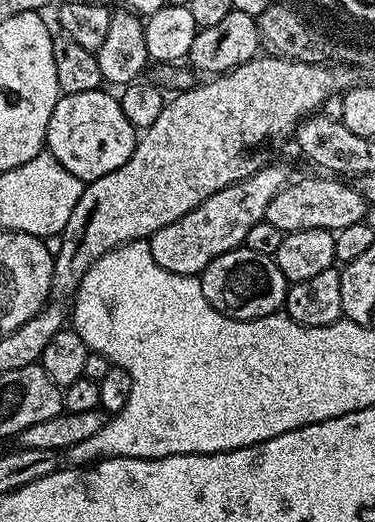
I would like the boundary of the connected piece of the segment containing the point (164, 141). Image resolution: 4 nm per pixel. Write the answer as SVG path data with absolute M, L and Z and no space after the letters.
M267 54L257 55L256 59L246 62L242 66L238 66L232 72L226 72L218 76L205 79L205 84L197 83L195 86L186 88L175 93L176 96L165 103L162 114L158 114L158 118L154 122L154 126L150 126L137 139L136 149L130 154L130 158L118 170L114 170L110 174L106 174L97 180L89 180L85 183L82 198L78 198L78 206L74 206L74 210L70 213L70 222L66 222L64 231L58 237L60 249L57 247L54 252L52 262L52 291L51 295L57 301L64 302L75 297L78 286L82 282L82 278L86 274L86 270L90 270L90 266L94 266L94 262L98 258L102 258L102 254L106 254L110 250L114 250L119 244L129 244L135 240L148 240L158 230L162 230L162 226L170 226L170 222L178 222L178 218L182 218L182 214L190 214L190 210L194 210L202 202L206 202L206 198L210 198L210 194L218 194L218 190L222 190L226 186L236 184L240 180L250 178L254 173L259 172L261 168L273 163L272 155L283 146L284 143L291 141L296 134L296 127L300 124L305 116L311 116L328 100L332 88L336 94L343 93L349 88L355 88L358 83L356 77L357 69L352 66L336 66L328 67L324 64L304 64L300 60L282 60L279 56L270 56Z

